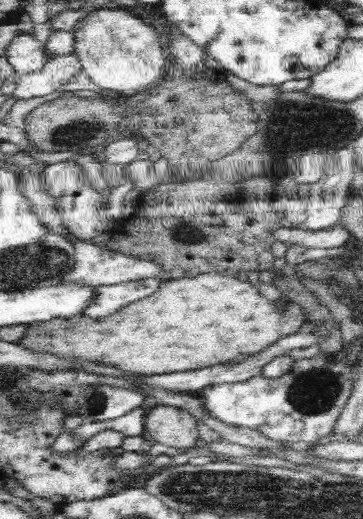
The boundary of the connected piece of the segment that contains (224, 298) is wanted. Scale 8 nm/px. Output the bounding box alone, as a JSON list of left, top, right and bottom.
[16,272,304,374]

